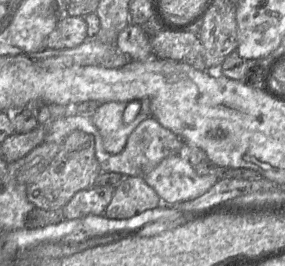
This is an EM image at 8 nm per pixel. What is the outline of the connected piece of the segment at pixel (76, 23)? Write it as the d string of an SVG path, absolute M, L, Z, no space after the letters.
M82 16L60 17L46 39L44 49L74 48L87 39L86 22Z

